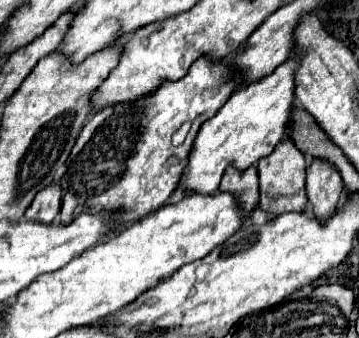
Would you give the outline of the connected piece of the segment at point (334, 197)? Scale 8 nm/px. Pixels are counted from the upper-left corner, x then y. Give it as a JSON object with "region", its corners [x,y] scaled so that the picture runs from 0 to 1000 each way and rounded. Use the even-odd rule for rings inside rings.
{"region":[[[875,470],[852,512],[852,565],[864,595],[864,624],[886,654],[914,654],[936,618],[953,577],[953,530],[930,488]]]}

